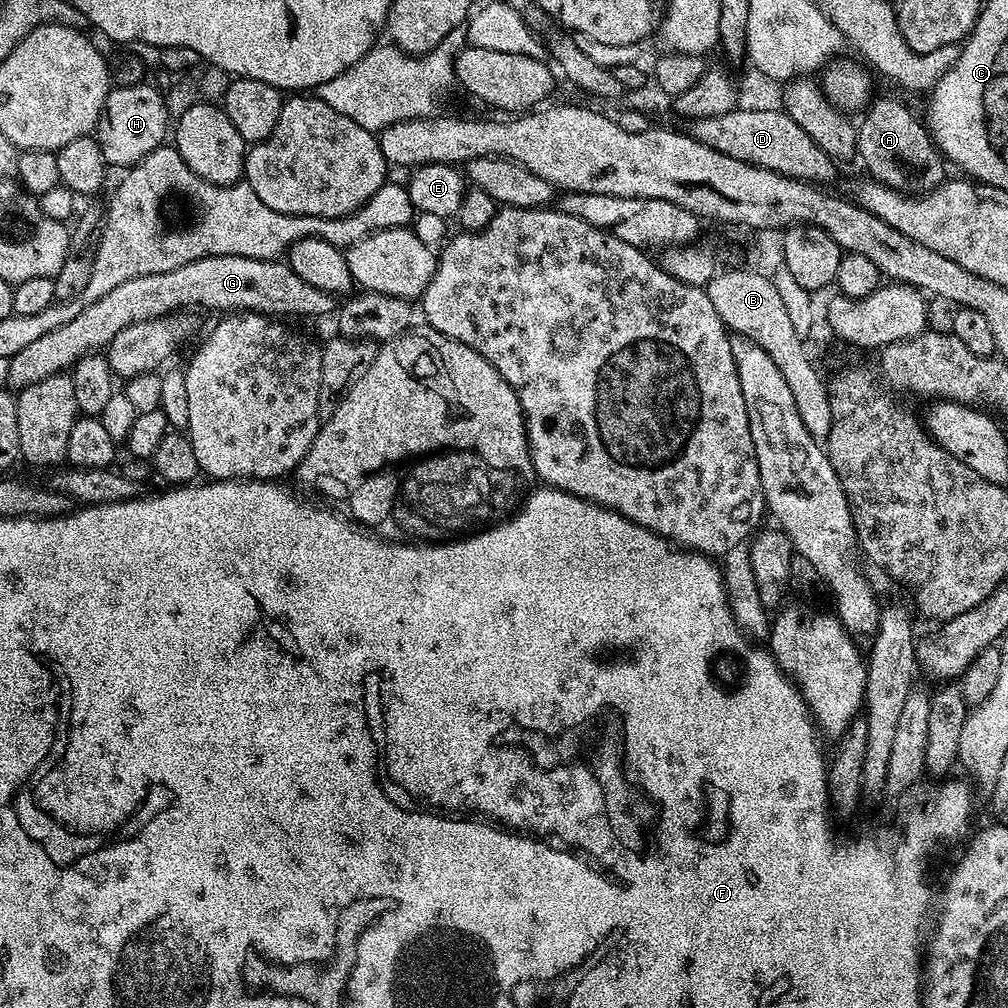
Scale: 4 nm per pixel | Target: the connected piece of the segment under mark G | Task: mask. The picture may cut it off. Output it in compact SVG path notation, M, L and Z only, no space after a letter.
M218 254L217 256L207 256L198 258L194 262L186 262L186 266L178 266L174 270L166 270L162 274L142 274L142 278L130 278L110 294L102 294L98 302L86 306L78 318L70 318L58 330L50 330L50 334L37 338L30 342L30 346L25 346L18 350L10 358L10 378L9 385L13 389L19 390L38 382L42 378L50 378L59 372L67 373L76 367L76 363L83 356L91 356L107 349L108 344L121 330L126 330L133 322L152 320L155 316L167 316L177 313L179 310L192 310L197 304L200 308L217 308L220 314L235 314L237 312L259 312L261 316L271 316L273 318L288 318L284 316L328 316L337 311L338 300L335 295L318 286L310 286L306 278L298 278L294 270L283 259L279 260L259 260L258 258L246 258L238 254Z

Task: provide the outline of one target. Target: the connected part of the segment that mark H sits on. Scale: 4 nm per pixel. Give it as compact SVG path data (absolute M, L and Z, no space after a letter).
M143 82L121 83L108 93L100 121L94 133L102 146L102 154L113 169L127 170L146 159L155 148L161 147L170 136L170 117L161 89Z

